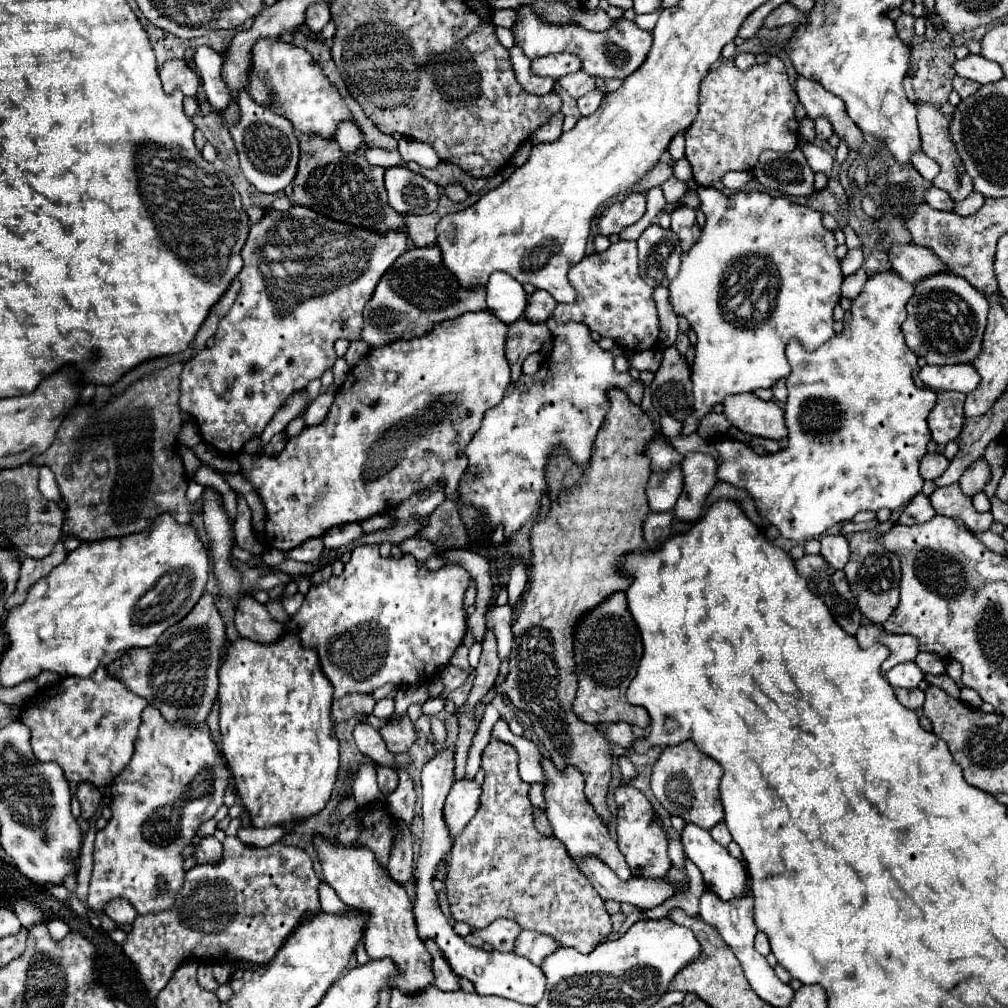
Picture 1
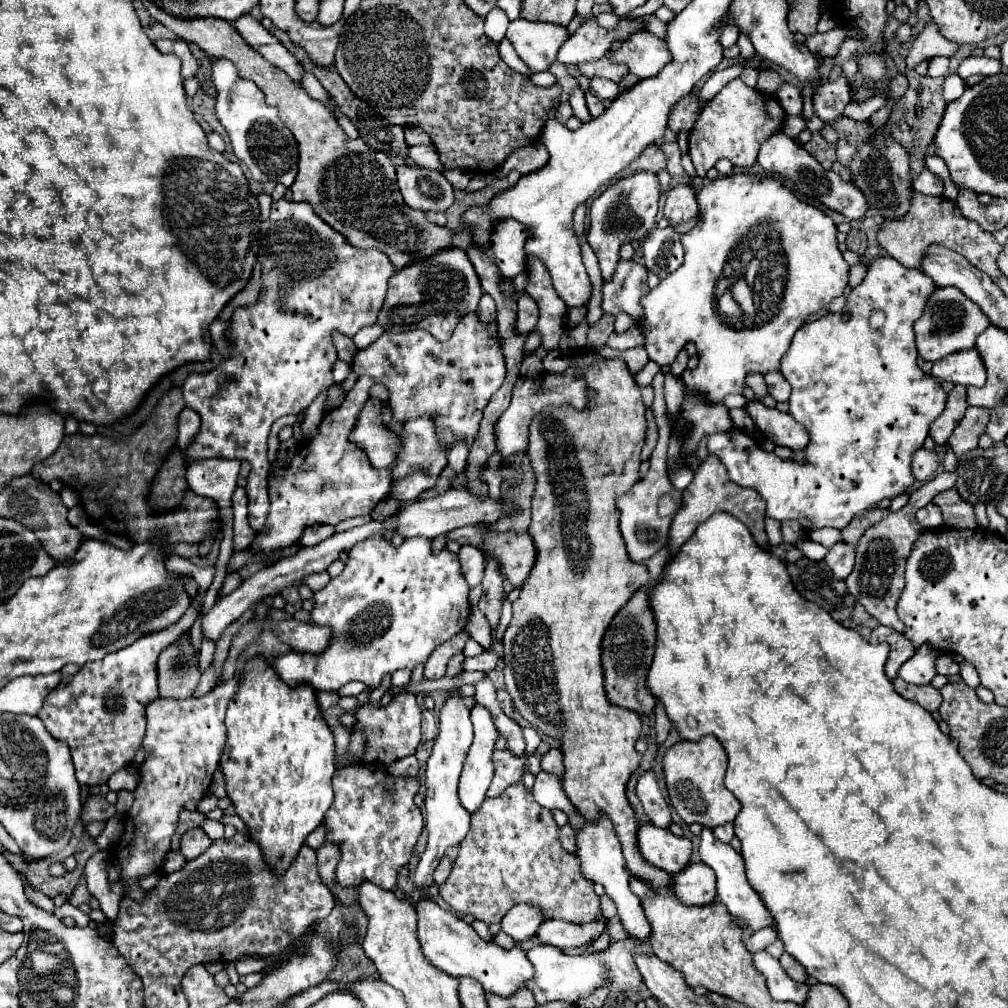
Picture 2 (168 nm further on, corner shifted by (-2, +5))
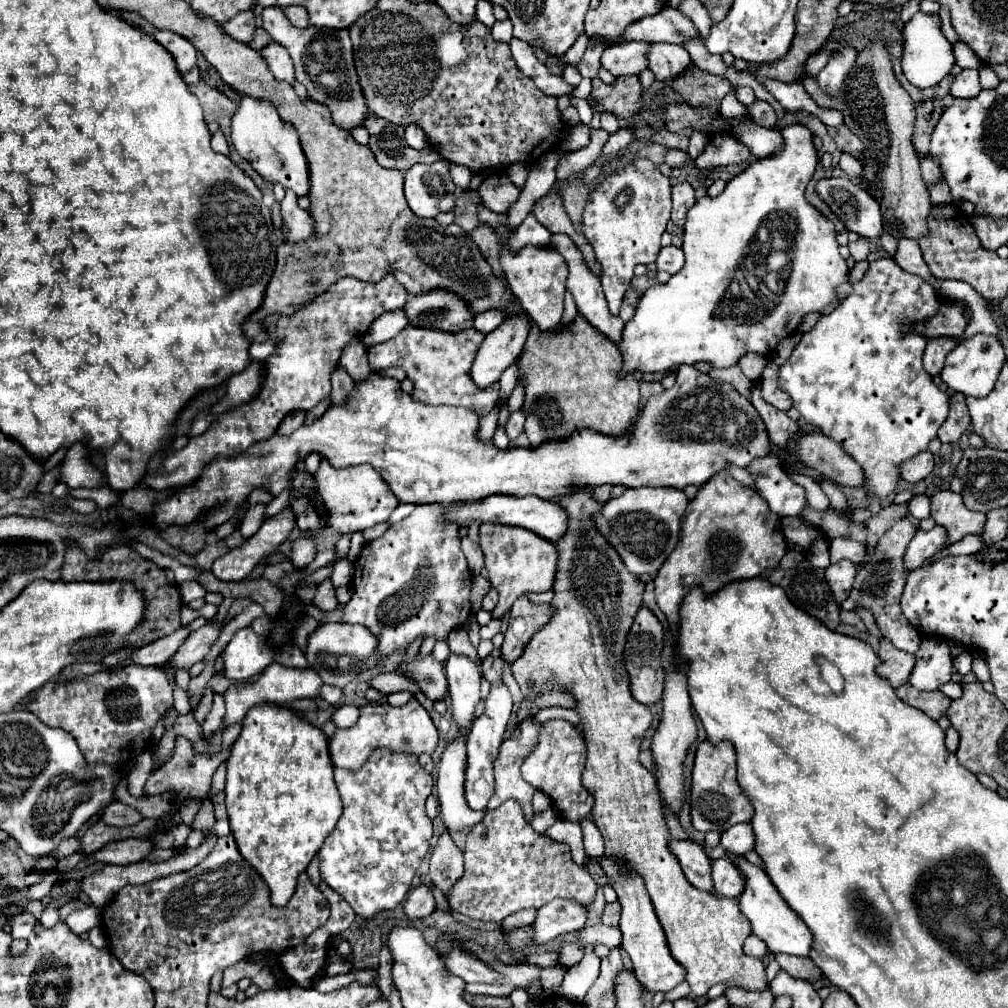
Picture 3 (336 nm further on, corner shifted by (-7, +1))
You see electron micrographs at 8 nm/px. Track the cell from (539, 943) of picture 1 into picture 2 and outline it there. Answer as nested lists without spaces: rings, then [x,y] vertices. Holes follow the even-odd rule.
[[[546,920],[540,926],[540,930],[534,934],[534,938],[540,944],[550,944],[550,946],[568,950],[568,948],[576,948],[580,944],[586,944],[592,938],[598,938],[604,932],[604,924],[606,924],[604,920],[596,920],[596,922],[584,924],[584,926],[570,924],[564,920]]]

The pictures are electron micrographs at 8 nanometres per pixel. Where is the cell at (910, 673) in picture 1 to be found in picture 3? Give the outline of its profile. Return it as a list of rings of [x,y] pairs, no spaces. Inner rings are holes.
[[[925,638],[917,652],[917,664],[911,672],[911,684],[917,690],[937,690],[951,680],[953,656],[941,638]]]

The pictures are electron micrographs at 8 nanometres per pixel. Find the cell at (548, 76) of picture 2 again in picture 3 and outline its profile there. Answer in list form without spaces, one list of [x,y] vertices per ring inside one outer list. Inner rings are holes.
[[[573,98],[571,105],[577,108],[581,123],[589,126],[593,113],[588,102],[585,99]]]

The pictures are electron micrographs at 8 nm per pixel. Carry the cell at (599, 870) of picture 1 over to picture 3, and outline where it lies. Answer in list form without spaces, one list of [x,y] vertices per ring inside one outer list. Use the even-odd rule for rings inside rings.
[[[725,854],[713,860],[713,884],[715,892],[725,898],[737,898],[741,894],[745,888],[745,878],[741,878],[741,872],[733,866],[733,856]]]

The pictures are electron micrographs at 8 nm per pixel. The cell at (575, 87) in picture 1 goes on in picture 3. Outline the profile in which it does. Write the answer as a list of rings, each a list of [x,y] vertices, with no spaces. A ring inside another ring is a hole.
[[[649,42],[613,44],[603,52],[601,64],[613,76],[639,74],[647,68],[647,58],[645,58],[647,52],[649,52]]]

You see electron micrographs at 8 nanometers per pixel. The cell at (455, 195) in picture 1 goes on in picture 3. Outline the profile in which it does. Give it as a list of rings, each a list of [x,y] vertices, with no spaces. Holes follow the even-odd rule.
[[[493,174],[491,178],[481,182],[477,192],[483,206],[487,206],[495,214],[505,214],[509,206],[519,198],[521,190],[505,174]]]

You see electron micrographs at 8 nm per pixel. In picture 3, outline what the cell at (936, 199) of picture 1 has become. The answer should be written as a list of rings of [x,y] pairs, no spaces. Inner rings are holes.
[[[925,156],[923,160],[921,160],[921,174],[923,174],[923,180],[927,182],[927,184],[931,184],[931,182],[937,182],[943,174],[941,174],[941,168],[937,166],[937,162],[931,158],[931,156]]]

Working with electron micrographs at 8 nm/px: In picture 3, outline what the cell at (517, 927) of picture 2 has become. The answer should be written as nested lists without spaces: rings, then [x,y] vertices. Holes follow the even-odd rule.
[[[555,898],[553,902],[539,908],[537,920],[533,922],[533,940],[539,944],[547,944],[561,934],[581,930],[587,922],[587,912],[589,910],[579,902]]]

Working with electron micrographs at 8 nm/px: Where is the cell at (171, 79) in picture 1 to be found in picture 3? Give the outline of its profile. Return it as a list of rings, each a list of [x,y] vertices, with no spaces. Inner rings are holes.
[[[155,30],[153,38],[173,56],[179,72],[187,72],[191,66],[195,66],[197,50],[189,40],[177,36],[175,32],[165,32],[165,30]]]

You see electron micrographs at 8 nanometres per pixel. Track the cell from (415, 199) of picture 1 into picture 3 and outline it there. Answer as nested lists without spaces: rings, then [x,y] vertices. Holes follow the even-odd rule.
[[[443,158],[433,164],[417,164],[405,172],[405,198],[409,208],[421,218],[435,218],[439,212],[453,210],[457,186]]]

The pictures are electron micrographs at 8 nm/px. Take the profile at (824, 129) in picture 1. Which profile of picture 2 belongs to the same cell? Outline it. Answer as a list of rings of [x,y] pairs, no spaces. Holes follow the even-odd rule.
[[[844,74],[836,82],[822,80],[820,88],[814,94],[814,112],[822,122],[830,124],[842,116],[850,100],[852,96],[850,96],[850,88]]]

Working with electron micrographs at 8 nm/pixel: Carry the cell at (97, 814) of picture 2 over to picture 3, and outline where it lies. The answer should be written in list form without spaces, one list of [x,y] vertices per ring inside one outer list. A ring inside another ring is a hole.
[[[113,802],[103,812],[103,822],[107,826],[117,826],[117,828],[121,828],[121,826],[133,826],[133,824],[137,824],[141,820],[143,820],[141,814],[135,808],[123,804],[123,802]]]

